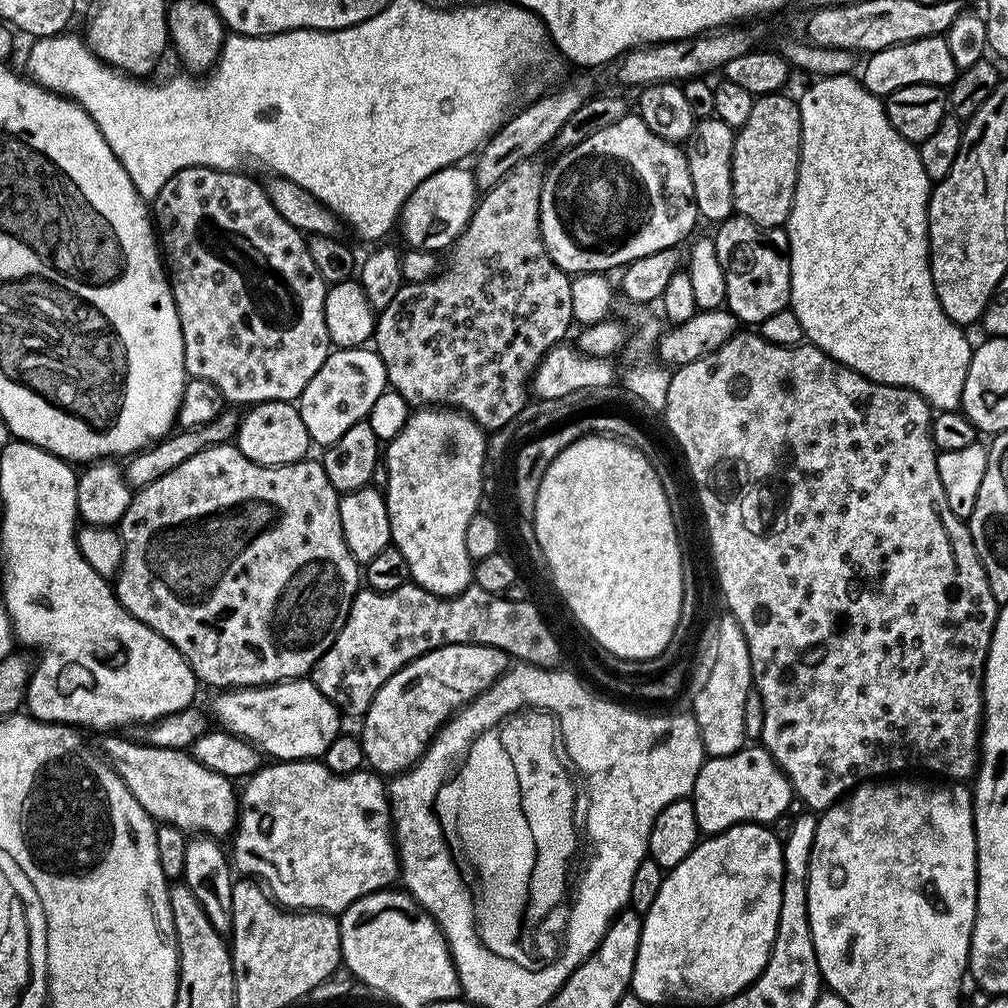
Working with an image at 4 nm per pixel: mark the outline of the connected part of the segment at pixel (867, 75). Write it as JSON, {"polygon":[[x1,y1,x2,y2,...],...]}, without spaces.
{"polygon":[[944,36,918,38,914,42,890,46,881,52,871,53,865,60,868,61,864,64,864,76,862,75,864,89,881,98,894,94,894,90,902,90,902,86,951,86,958,75,954,58,950,58,950,46]]}

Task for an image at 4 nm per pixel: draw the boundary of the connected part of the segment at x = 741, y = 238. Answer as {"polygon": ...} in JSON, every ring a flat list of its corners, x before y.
{"polygon":[[733,214,719,225,714,232,718,262,722,262,722,274,726,278,726,308,737,317,744,326,758,326,770,314,778,314,778,310,790,304,790,258,788,257,788,234,783,227,763,228,750,218]]}

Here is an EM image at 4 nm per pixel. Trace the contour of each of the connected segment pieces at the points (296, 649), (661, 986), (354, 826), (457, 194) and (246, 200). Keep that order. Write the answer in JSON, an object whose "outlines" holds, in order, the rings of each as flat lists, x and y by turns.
{"outlines":[[[227,442,215,444,212,447,203,448,200,453,194,454,193,457,186,458,181,465,176,466,170,470,169,473,162,474,157,481,150,482,145,488,139,489,139,491,133,495,130,506,126,510,126,514,120,519,118,531,124,543,124,557,122,558,120,573,114,577,114,591,117,598,120,600,120,605,122,605,131,616,138,618,138,622,142,622,146,626,150,626,150,630,162,634,162,638,166,638,166,642,170,642,174,646,174,650,178,650,178,654,182,654,182,658,192,668,192,673,195,674,197,681,199,681,201,685,209,684,212,690,262,688,265,684,279,684,281,680,299,680,307,677,309,673,311,673,313,666,318,662,318,658,322,658,322,654,326,654,326,650,330,650,330,646,334,646,334,638,338,638,338,634,350,614,352,600,362,588,362,568,350,554,350,550,346,546,346,538,342,534,342,518,338,514,340,496,336,488,330,486,330,478,326,478,326,470,324,469,323,463,321,463,319,459,312,459,313,458,305,458,293,464,266,466,258,462,250,462,250,458,246,458,246,454,242,454,242,450,237,448,235,443]],[[735,824,725,832,718,832,701,839,691,854,682,858,678,866,667,869,662,890,658,890,658,898,654,898,654,906,643,913,641,926,641,942,638,946,637,961,634,964,631,995,650,1006,656,1004,704,1004,708,996,717,1002,723,1002,737,996,748,985,760,977,760,972,766,966,768,955,772,953,772,943,778,930,778,910,782,906,782,878,784,877,784,846,781,837,772,833,771,827,762,824]],[[319,759,286,760,265,763,254,775,247,777,243,784,244,789,241,787,238,792,236,827,230,837,230,843,232,843,232,848,230,844,230,860,237,873,259,881,281,908,339,914,345,912,358,898,371,892,385,891,389,886,395,885,392,884,395,880,397,883,400,876,400,861,396,854,392,805,388,803,385,781,377,773,371,770,361,770,339,776,328,769]],[[464,166,443,168,430,178,426,178,406,198,400,211,398,232,404,235,409,249,417,252,443,253,442,250,451,249,458,237,464,233,464,228,470,222,472,211,478,203,478,189,473,173]],[[187,168,186,170,178,170,178,174,174,174,174,178,170,178,170,182,166,182,166,186,162,186,162,190,158,190,156,197,150,201,150,215,154,221,155,231,158,233,158,244,162,249,162,259,170,277,172,296,176,299,178,322,182,326,184,370,191,379,214,382,214,386,218,386,218,390,224,396,225,401,232,406,238,406,234,404,251,406,253,404,261,404,262,402,274,402,275,400,296,402,299,401,302,390,306,390,306,382,310,382,310,378,314,378,314,374,318,374,318,370,322,370,322,362,326,362,326,358,330,351,330,341,326,328,326,314,323,313,323,307,326,306,326,294,328,292,329,285,322,278,322,274,318,274,318,266,314,266,314,258,310,258,310,250,308,249,308,241,305,233,300,232,294,226,290,226,290,222,286,222,286,218,282,218,282,214,278,214,278,210,274,210,274,202,270,202,270,198,268,197,268,193,263,183,259,184,258,181,251,180,248,176,243,176,244,174,245,173,240,170,235,172,223,172,217,168]]]}

